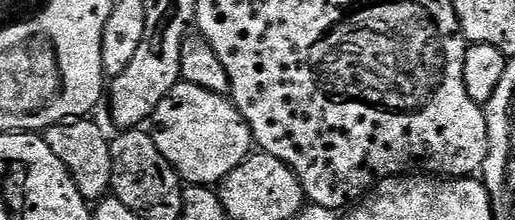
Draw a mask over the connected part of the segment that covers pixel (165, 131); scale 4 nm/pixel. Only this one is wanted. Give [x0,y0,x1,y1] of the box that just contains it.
[154,84,253,186]

